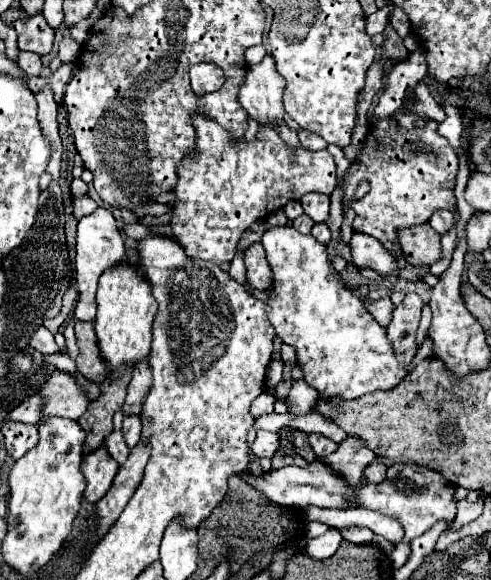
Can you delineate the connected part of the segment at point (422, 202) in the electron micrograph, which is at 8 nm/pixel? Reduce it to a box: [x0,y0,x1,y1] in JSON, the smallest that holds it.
[343,111,459,251]

